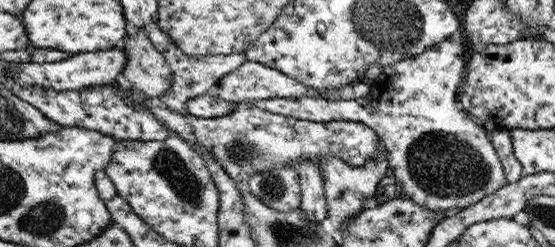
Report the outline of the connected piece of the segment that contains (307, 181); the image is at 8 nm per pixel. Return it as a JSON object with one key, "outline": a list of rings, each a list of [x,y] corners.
{"outline":[[[303,159],[296,170],[302,187],[302,203],[299,208],[311,221],[321,224],[328,214],[328,200],[320,176],[321,166],[311,159]]]}

